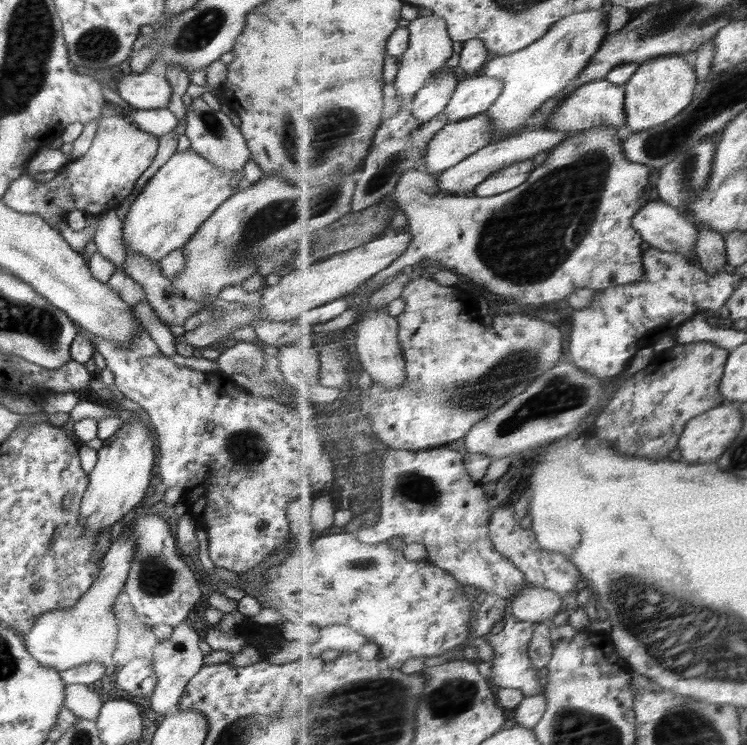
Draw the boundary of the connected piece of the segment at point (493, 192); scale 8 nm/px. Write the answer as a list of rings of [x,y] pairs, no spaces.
[[[530,159],[511,164],[501,171],[496,171],[494,175],[477,187],[474,191],[475,196],[496,197],[504,192],[515,191],[516,188],[526,184],[531,179],[531,175],[537,167],[537,165],[534,165],[534,159]]]

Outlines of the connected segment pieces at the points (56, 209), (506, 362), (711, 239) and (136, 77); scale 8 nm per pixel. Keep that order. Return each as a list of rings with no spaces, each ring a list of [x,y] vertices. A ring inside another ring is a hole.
[[[106,105],[101,110],[101,116],[92,145],[80,158],[70,160],[48,182],[36,182],[30,175],[22,174],[8,186],[1,202],[16,212],[40,216],[54,231],[59,231],[58,222],[64,221],[74,210],[100,216],[118,207],[135,189],[141,174],[152,164],[159,142],[158,137],[128,121],[119,106]]]
[[[428,278],[411,282],[401,297],[407,306],[397,318],[401,323],[400,339],[408,361],[408,382],[402,388],[392,390],[374,381],[368,390],[361,391],[362,400],[358,403],[363,414],[372,421],[370,432],[380,436],[390,448],[424,450],[466,438],[476,424],[524,394],[536,378],[556,368],[564,359],[564,336],[567,335],[564,332],[568,331],[540,320],[534,316],[533,310],[498,316],[491,326],[486,326],[472,292]]]
[[[700,224],[700,236],[696,251],[700,256],[700,263],[708,270],[708,274],[718,276],[731,270],[725,234],[710,228],[708,224]]]
[[[130,73],[117,84],[117,93],[134,109],[150,110],[167,108],[172,87],[164,74]]]

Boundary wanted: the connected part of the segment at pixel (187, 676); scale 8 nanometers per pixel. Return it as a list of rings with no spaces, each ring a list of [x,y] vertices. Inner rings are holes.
[[[188,620],[173,627],[172,636],[169,639],[160,639],[153,649],[153,671],[158,678],[156,689],[150,694],[150,708],[154,714],[164,716],[175,712],[189,680],[202,669],[203,655],[198,647],[199,640],[196,629]]]

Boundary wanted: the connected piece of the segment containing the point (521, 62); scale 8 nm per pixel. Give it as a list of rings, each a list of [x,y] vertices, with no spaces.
[[[604,8],[579,12],[560,20],[553,30],[531,47],[509,55],[492,56],[492,61],[481,73],[506,81],[502,96],[488,110],[495,120],[496,141],[509,138],[510,132],[517,131],[518,134],[530,118],[539,114],[544,104],[580,79],[602,49],[611,30],[610,23],[611,16]]]

